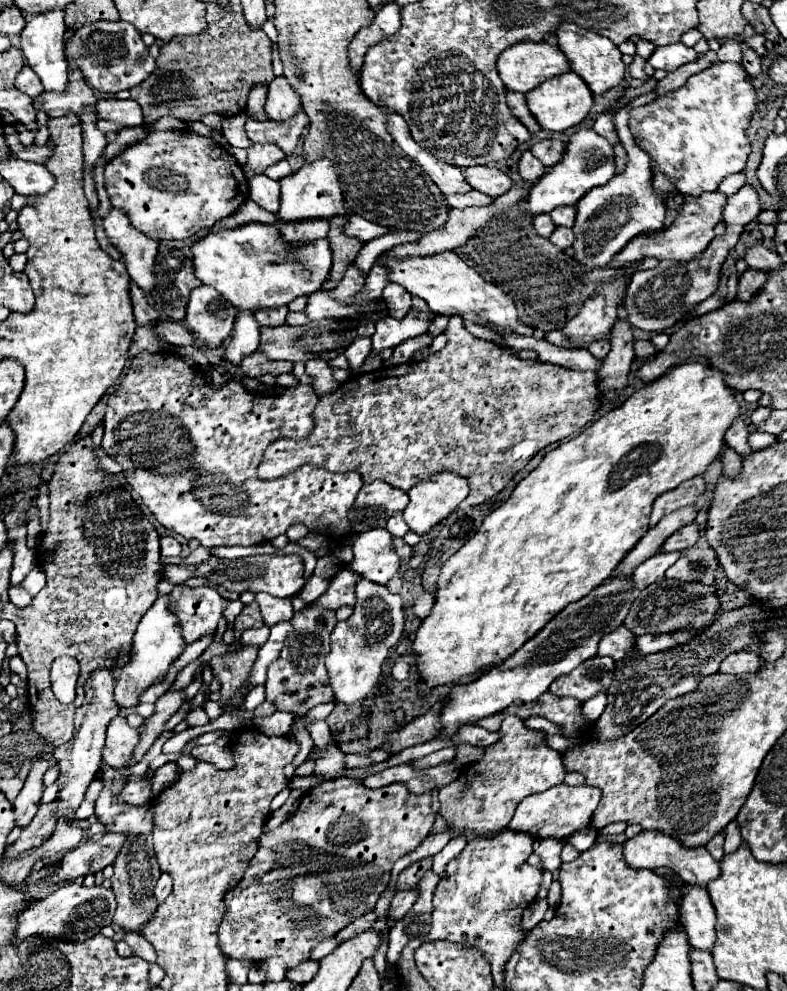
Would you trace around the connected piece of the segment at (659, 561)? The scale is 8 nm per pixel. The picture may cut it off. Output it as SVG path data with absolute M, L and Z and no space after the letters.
M660 552L658 556L652 556L648 562L642 562L636 570L634 570L634 584L636 584L636 590L642 590L644 586L664 578L666 570L680 558L678 552L670 552L670 554L664 554Z

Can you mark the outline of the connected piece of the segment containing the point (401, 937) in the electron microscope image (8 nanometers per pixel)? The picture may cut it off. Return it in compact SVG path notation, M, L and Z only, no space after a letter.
M430 870L424 874L424 880L418 882L420 896L414 902L412 910L400 918L388 932L388 952L386 952L386 962L392 966L400 960L402 948L412 940L420 938L430 932L430 914L432 914L432 894L438 884L438 876Z

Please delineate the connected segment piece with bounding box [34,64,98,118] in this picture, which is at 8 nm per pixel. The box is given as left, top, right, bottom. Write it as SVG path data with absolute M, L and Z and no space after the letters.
M68 66L68 78L70 86L66 92L42 92L38 98L34 98L34 108L44 108L50 118L60 118L66 114L76 114L80 116L84 110L94 108L96 110L96 94L88 84L84 82L80 70L76 66Z

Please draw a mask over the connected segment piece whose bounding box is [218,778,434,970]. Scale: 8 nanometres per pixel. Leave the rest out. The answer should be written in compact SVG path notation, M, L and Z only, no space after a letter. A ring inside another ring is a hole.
M352 778L326 780L326 782L318 784L316 788L304 792L302 798L300 798L298 810L296 810L282 826L278 826L278 828L274 828L274 830L270 830L270 832L264 832L264 834L260 836L256 854L254 854L254 858L250 860L250 864L248 864L248 868L246 868L242 880L240 880L230 892L226 892L226 896L224 896L226 914L224 914L224 920L222 920L220 928L218 928L218 944L220 944L220 950L222 950L228 958L252 960L252 962L256 962L256 964L262 964L262 962L266 962L268 958L274 958L274 956L276 956L276 958L282 958L282 960L286 962L288 970L290 970L290 968L296 968L296 966L302 964L302 962L306 962L306 960L310 958L312 948L314 948L318 942L322 942L322 940L334 936L338 930L346 928L352 920L356 920L356 918L360 918L362 914L374 910L374 906L376 906L376 902L378 902L378 898L380 898L380 894L382 894L382 892L386 890L386 886L388 886L388 878L390 878L390 870L392 870L394 862L396 862L398 858L402 858L404 854L416 850L416 848L422 844L422 840L430 834L430 830L432 830L432 826L434 826L434 812L432 812L430 804L432 804L430 792L422 792L420 796L416 796L414 792L408 792L408 788L404 788L404 784L388 784L388 788L376 788L376 790L372 790L372 788L366 788L366 786L362 786L358 780L352 780ZM262 860L272 860L276 868L272 868L272 870L268 870L268 872L262 872Z

